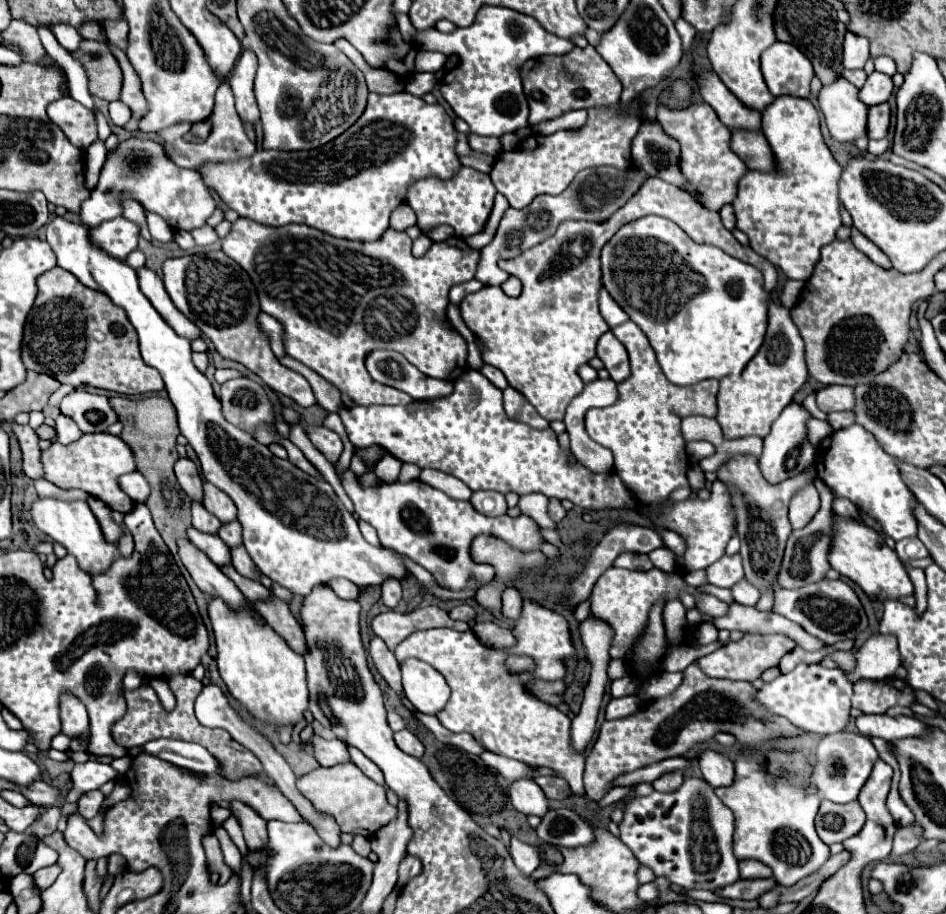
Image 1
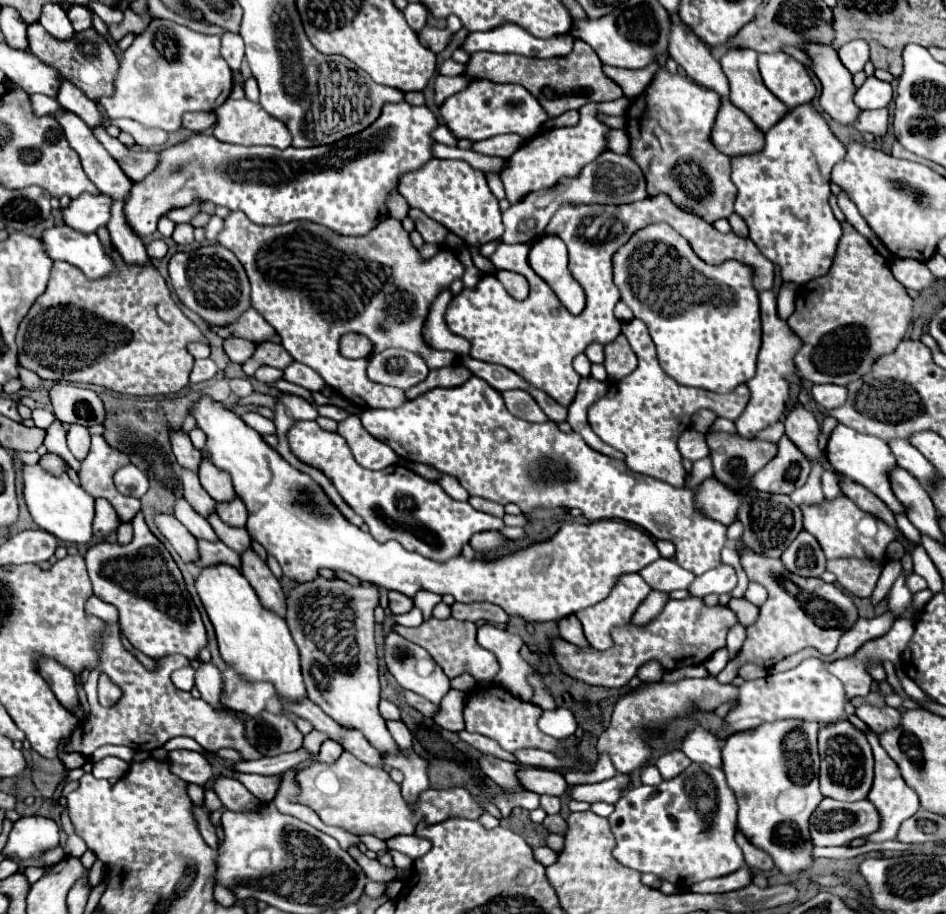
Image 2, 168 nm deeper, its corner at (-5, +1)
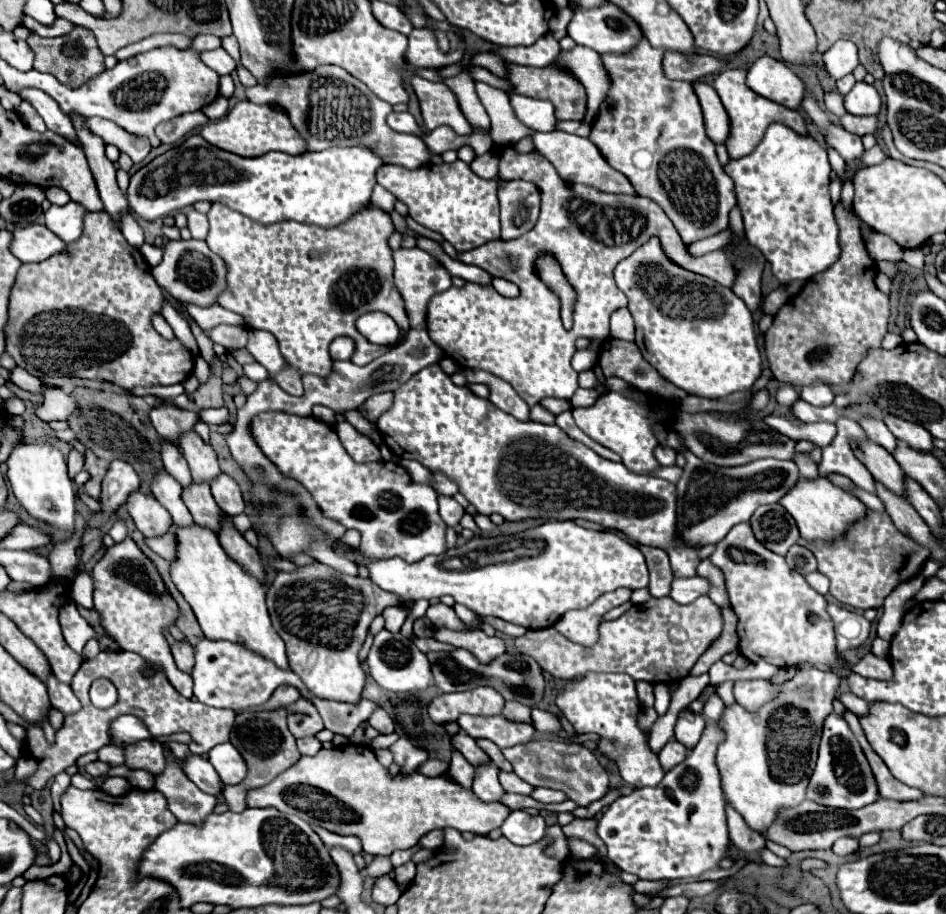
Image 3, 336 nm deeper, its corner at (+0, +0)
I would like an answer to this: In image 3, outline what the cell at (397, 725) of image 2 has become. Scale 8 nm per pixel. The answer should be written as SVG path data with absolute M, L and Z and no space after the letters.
M376 708L372 712L372 716L368 718L368 724L372 728L376 728L380 734L392 734L394 732L394 722L392 722L392 718L388 716L388 712L384 708Z

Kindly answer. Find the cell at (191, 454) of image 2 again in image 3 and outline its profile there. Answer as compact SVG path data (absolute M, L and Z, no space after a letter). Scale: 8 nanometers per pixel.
M164 400L160 406L150 410L150 420L164 440L178 442L178 436L182 432L194 428L194 424L198 422L198 414L192 410L182 410L170 400Z

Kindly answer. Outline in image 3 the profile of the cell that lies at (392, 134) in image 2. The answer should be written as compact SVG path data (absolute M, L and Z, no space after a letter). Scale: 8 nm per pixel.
M194 134L178 148L140 168L132 176L126 196L130 208L148 222L174 214L198 200L218 200L262 224L298 220L330 228L342 224L370 202L380 166L382 160L368 148L328 148L304 156L268 152L258 158L242 158L214 148Z

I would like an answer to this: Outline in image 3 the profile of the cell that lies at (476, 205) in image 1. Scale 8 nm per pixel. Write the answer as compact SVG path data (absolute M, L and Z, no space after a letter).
M462 160L452 164L426 164L416 170L400 166L380 166L376 180L408 206L408 214L428 230L438 232L458 252L474 250L500 238L496 182L476 176Z

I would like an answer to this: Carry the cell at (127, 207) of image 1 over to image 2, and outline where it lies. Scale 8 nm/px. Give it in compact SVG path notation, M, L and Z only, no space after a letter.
M59 111L59 113L55 113L55 117L57 117L57 121L61 123L61 127L63 127L63 131L65 131L65 137L67 137L69 145L79 153L87 177L97 185L97 189L99 189L103 195L109 195L109 197L115 199L115 201L127 203L133 185L131 185L129 177L121 171L119 163L117 163L117 161L107 153L107 149L93 137L91 129L89 129L77 115L73 115L73 113L69 113L69 111Z

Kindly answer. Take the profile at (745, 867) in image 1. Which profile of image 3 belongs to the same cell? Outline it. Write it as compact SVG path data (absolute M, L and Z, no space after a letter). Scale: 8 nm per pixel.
M726 804L726 816L732 844L746 854L758 854L758 850L764 848L764 836L760 832L754 832L730 804Z

